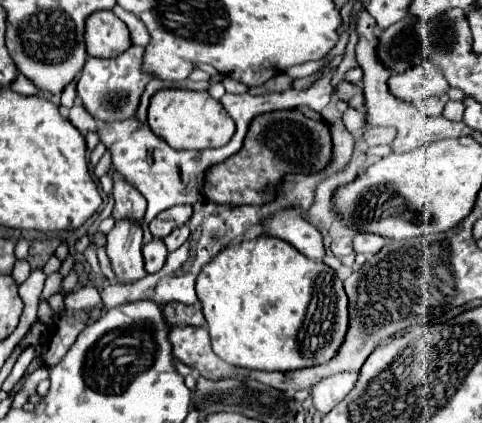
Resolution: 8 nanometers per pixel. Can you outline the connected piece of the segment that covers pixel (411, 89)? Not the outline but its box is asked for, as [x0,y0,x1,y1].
[388,62,450,106]

